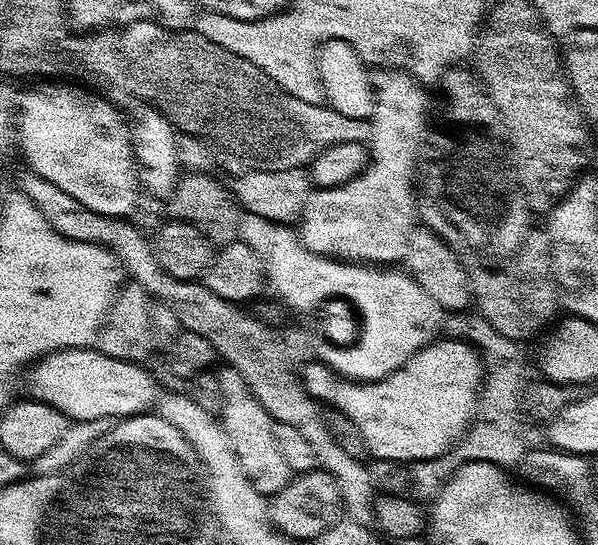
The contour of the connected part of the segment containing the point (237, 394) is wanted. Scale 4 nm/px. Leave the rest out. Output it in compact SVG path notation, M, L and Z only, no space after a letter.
M229 367L222 369L218 373L222 387L222 405L218 410L219 420L229 435L229 441L237 453L238 463L241 464L246 479L258 492L275 495L289 485L294 474L290 467L286 467L286 459L282 459L278 447L274 447L272 417L254 397L254 393L250 391L250 387L246 385L245 379L242 379L238 371Z

